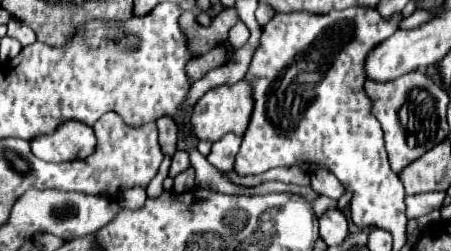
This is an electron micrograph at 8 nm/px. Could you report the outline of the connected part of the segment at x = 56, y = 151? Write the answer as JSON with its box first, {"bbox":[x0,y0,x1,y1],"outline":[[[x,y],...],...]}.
{"bbox":[30,121,96,163],"outline":[[[64,121],[64,125],[60,125],[54,133],[48,133],[46,137],[34,137],[30,147],[38,159],[48,163],[62,163],[92,155],[96,137],[92,127],[82,125],[82,121]]]}

